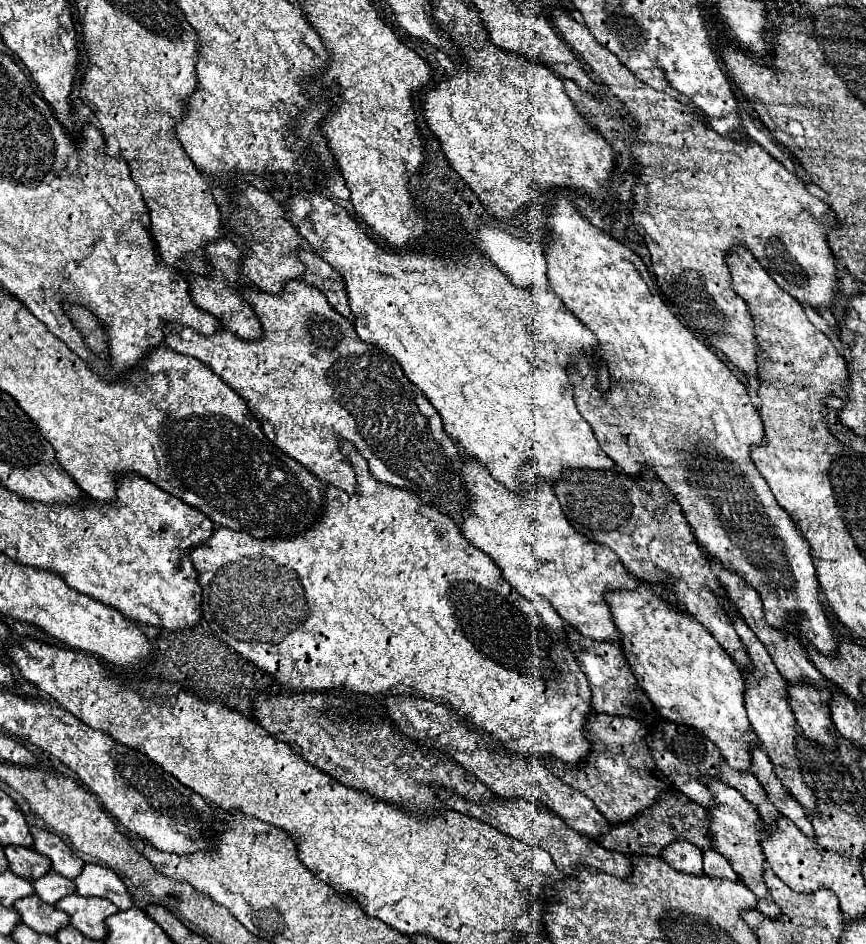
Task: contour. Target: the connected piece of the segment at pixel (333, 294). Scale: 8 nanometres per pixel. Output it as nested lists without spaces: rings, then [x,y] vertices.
[[[297,250],[297,256],[301,258],[301,262],[305,264],[305,272],[301,274],[301,278],[315,286],[317,290],[321,290],[327,298],[327,302],[347,320],[353,320],[353,314],[349,310],[347,304],[347,294],[345,294],[345,284],[341,282],[341,276],[335,274],[335,270],[323,262],[317,254],[313,254],[313,250]]]

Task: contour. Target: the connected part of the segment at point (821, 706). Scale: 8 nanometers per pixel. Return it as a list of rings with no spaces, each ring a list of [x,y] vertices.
[[[787,682],[787,696],[803,734],[835,750],[835,738],[829,736],[829,730],[833,728],[829,712],[831,692],[827,688],[817,688],[807,682]]]

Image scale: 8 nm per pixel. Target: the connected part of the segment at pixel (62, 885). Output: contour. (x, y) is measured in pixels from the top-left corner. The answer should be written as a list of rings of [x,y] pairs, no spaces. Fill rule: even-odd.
[[[53,870],[49,874],[45,874],[43,878],[39,878],[37,882],[33,882],[33,888],[35,888],[37,896],[41,896],[41,900],[47,902],[47,904],[55,904],[61,898],[65,898],[69,894],[75,894],[73,880],[61,876]]]

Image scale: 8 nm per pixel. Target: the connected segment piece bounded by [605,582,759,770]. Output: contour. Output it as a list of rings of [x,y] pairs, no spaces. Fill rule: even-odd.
[[[641,582],[635,590],[609,590],[605,602],[613,614],[621,648],[637,684],[643,688],[655,710],[669,722],[687,724],[701,730],[737,770],[749,770],[749,748],[759,746],[749,730],[743,702],[743,676],[735,662],[709,630],[653,594]]]

